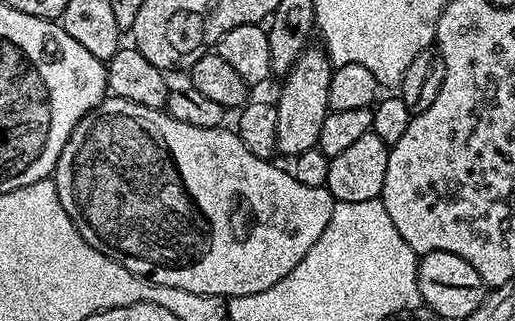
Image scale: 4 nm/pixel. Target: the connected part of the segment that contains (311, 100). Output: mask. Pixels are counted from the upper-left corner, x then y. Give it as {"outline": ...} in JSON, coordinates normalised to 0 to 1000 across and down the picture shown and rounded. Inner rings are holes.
{"outline":[[[594,150],[573,187],[559,231],[551,234],[546,283],[534,302],[538,358],[542,361],[538,399],[538,480],[573,486],[581,474],[596,474],[614,458],[619,411],[627,399],[627,374],[639,358],[639,265],[649,209],[643,202],[639,171],[629,153]]]}

